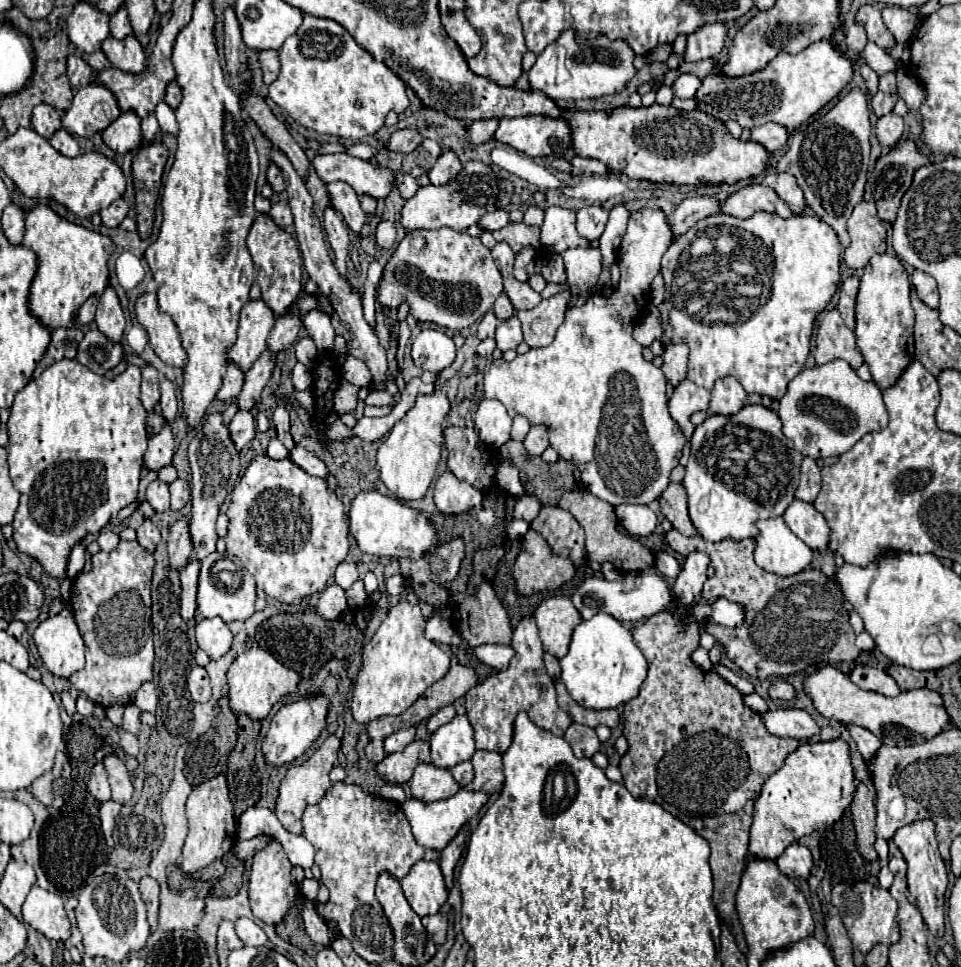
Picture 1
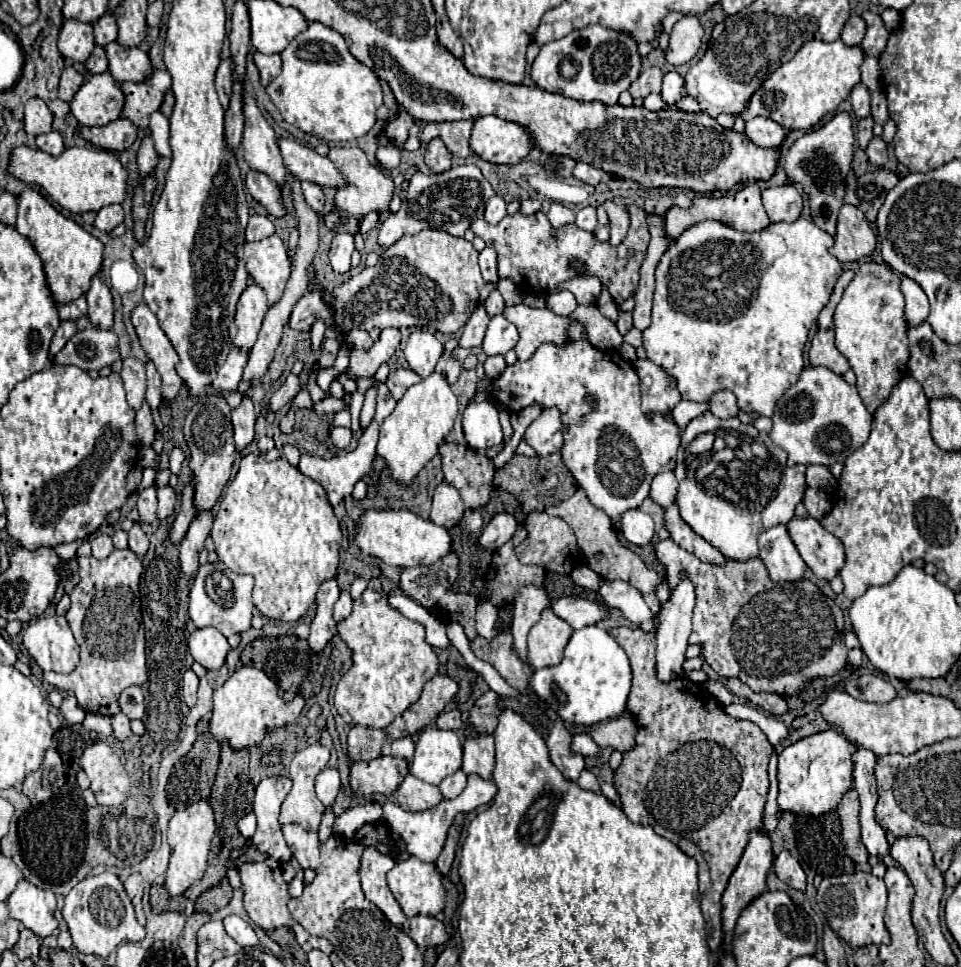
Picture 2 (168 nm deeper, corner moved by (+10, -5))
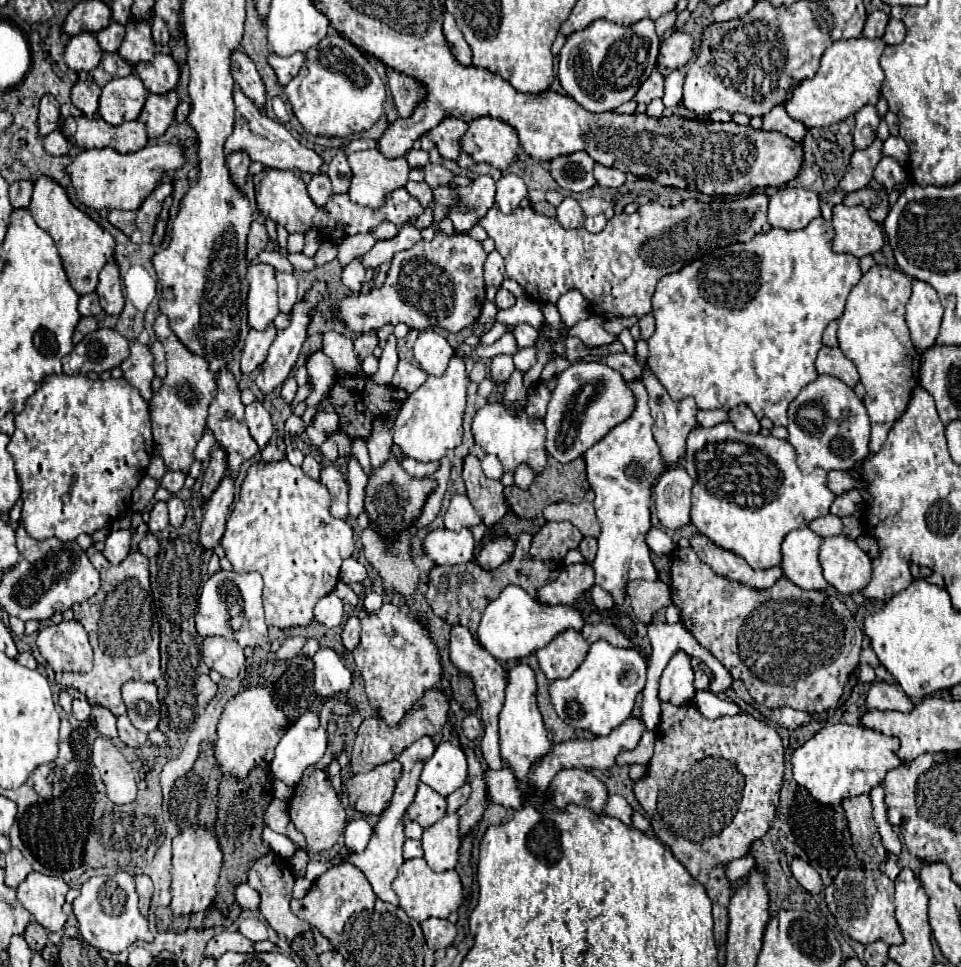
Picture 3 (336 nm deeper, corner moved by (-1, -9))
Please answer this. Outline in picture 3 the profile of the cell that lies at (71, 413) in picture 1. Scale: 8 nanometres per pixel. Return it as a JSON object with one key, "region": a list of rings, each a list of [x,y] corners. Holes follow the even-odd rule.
{"region":[[[82,374],[48,376],[42,386],[26,400],[24,410],[16,416],[16,430],[10,438],[8,452],[16,462],[22,486],[22,524],[36,540],[58,538],[76,540],[78,534],[94,534],[108,522],[130,508],[132,490],[142,480],[154,452],[150,432],[148,402],[124,378],[92,380]]]}

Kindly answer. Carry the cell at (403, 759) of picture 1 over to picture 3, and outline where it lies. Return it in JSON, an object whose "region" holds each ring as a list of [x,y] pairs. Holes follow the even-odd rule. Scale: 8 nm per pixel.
{"region":[[[392,760],[382,766],[376,766],[370,772],[352,776],[346,782],[350,806],[366,816],[380,816],[390,804],[400,772],[402,764],[398,760]]]}

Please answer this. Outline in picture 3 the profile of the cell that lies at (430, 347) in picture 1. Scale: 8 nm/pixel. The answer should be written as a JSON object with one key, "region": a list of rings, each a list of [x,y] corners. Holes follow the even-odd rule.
{"region":[[[432,328],[420,332],[418,340],[414,342],[414,358],[418,360],[418,364],[426,374],[434,376],[444,374],[452,354],[454,348],[448,344],[448,340],[442,334],[434,332]]]}

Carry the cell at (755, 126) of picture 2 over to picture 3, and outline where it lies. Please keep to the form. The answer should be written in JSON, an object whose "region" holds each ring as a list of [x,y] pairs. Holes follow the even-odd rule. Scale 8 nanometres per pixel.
{"region":[[[782,104],[774,106],[770,114],[764,116],[764,130],[776,130],[776,132],[782,132],[786,134],[788,138],[796,140],[796,142],[802,142],[802,138],[806,136],[806,126],[800,124],[800,120],[794,120],[788,116],[786,108]]]}

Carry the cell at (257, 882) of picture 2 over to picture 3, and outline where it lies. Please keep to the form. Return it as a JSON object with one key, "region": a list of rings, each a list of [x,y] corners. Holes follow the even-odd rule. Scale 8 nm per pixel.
{"region":[[[268,852],[266,856],[258,858],[254,862],[254,866],[250,868],[250,874],[248,874],[248,884],[260,894],[262,902],[260,902],[260,912],[262,916],[266,918],[266,922],[276,930],[278,936],[284,936],[288,942],[292,942],[298,934],[306,932],[306,930],[312,930],[312,926],[304,920],[300,920],[298,916],[292,914],[290,910],[290,900],[292,900],[292,884],[294,884],[294,878],[290,874],[290,864],[276,856],[274,852]]]}

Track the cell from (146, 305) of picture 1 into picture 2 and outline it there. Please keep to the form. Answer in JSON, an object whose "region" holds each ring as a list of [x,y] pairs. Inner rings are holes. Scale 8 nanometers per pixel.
{"region":[[[139,304],[131,314],[131,322],[133,322],[135,332],[139,336],[141,348],[145,350],[147,358],[153,360],[157,372],[161,374],[163,400],[177,396],[179,388],[183,386],[183,380],[175,372],[175,364],[179,362],[179,356],[173,350],[165,332],[161,330],[157,316],[149,310],[147,304]]]}

